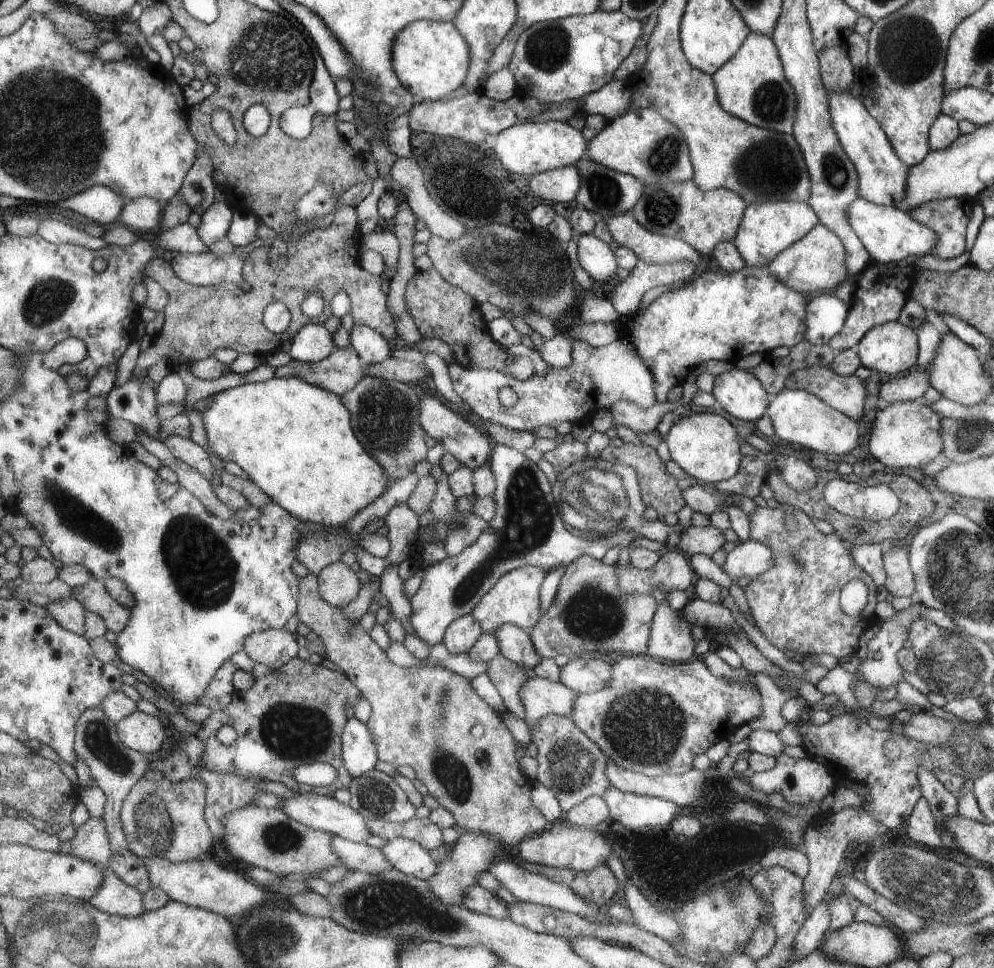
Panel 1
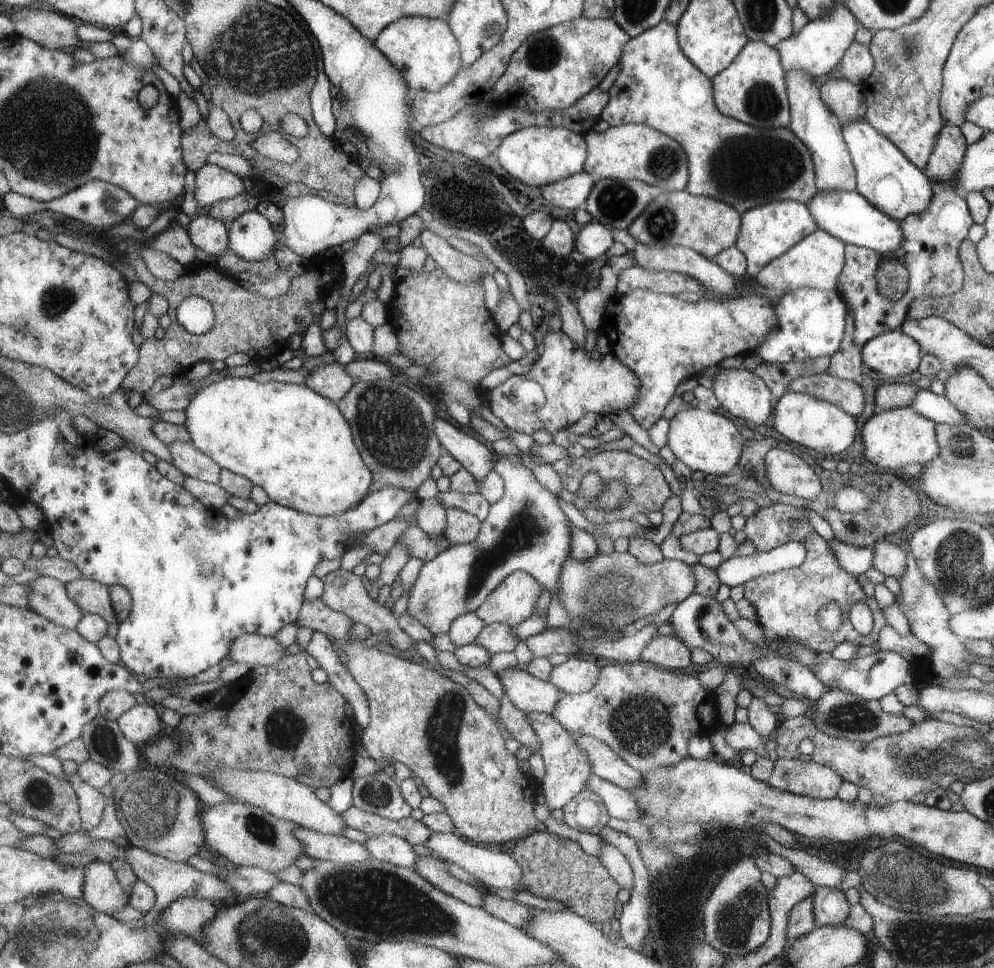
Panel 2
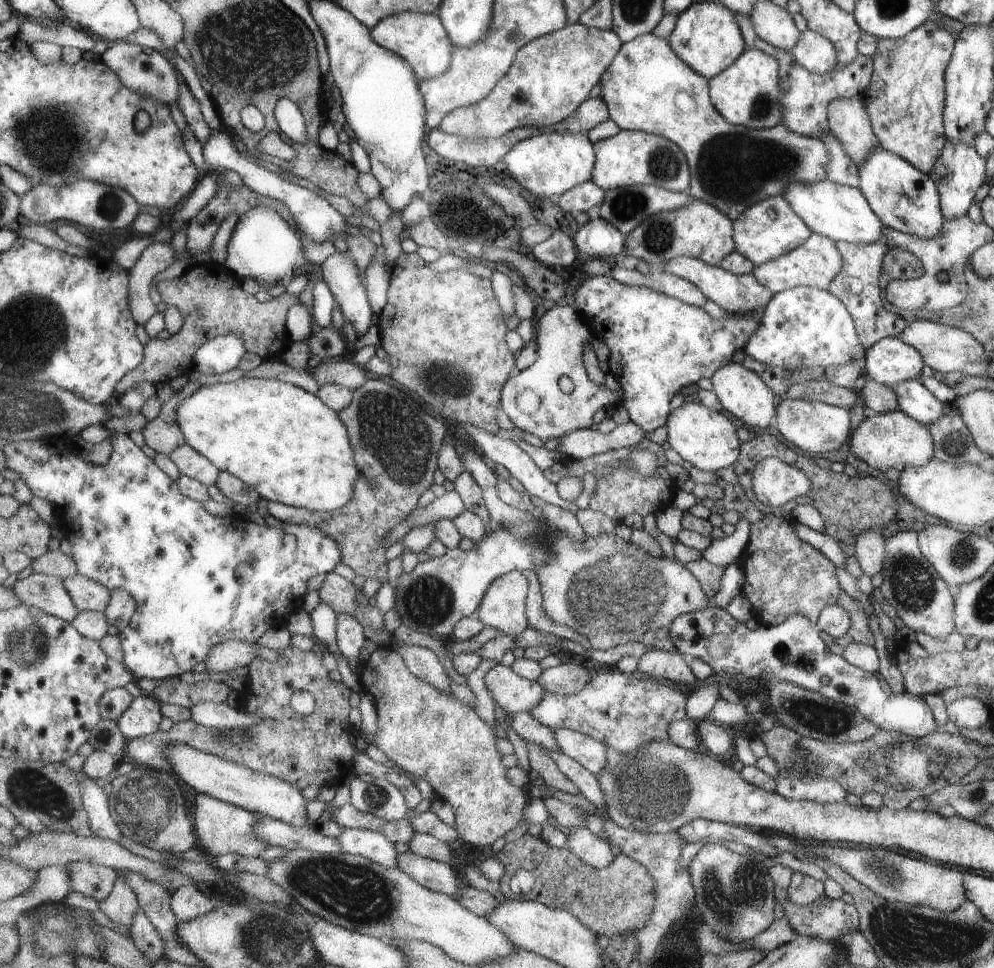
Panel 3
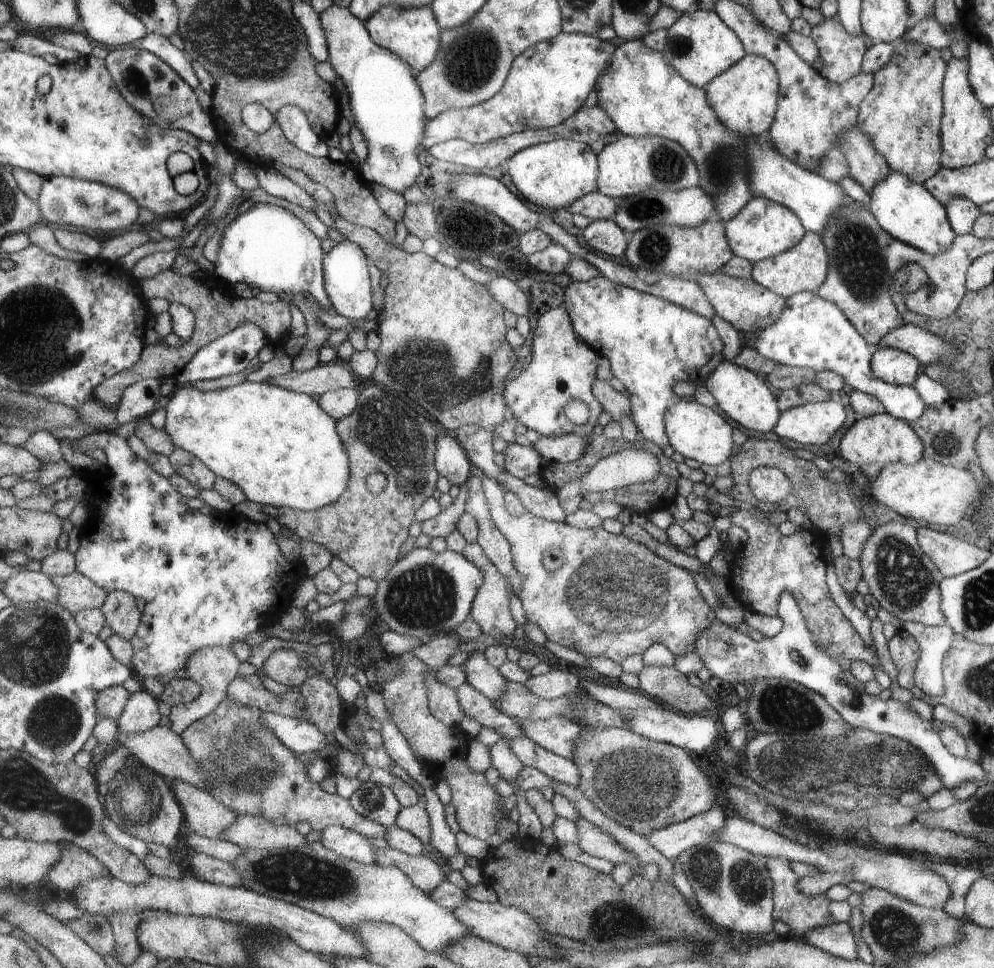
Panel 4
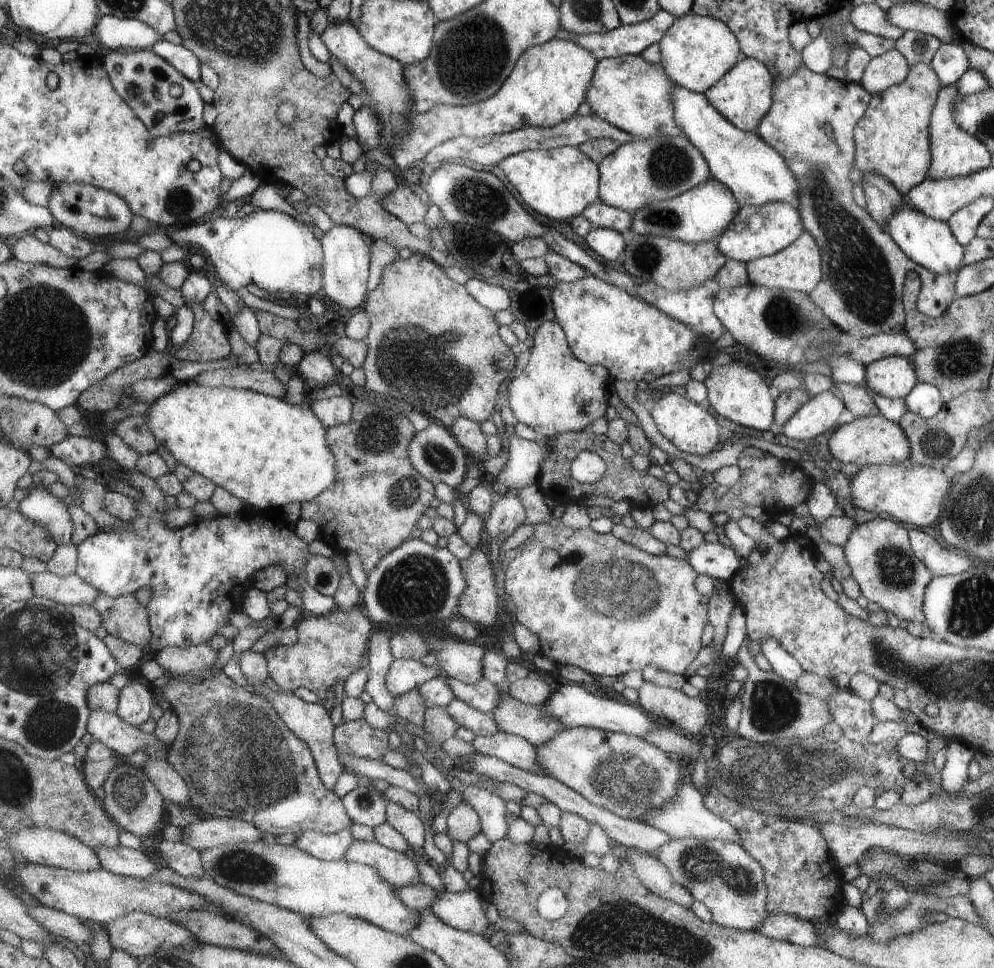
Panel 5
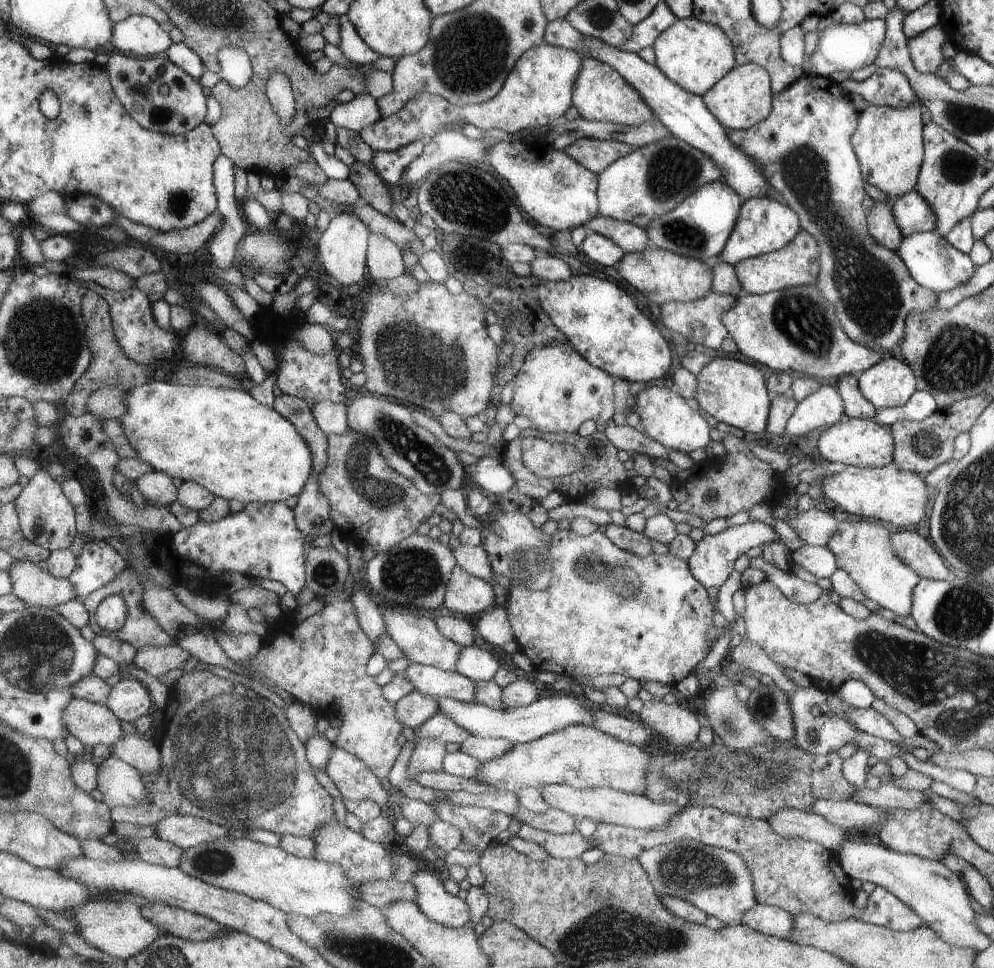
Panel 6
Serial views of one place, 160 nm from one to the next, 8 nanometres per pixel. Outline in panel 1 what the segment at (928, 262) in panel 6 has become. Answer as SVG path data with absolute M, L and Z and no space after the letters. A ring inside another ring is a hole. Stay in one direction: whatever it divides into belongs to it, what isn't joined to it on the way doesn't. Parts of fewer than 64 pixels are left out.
M826 90L827 112L835 136L841 142L845 154L850 158L858 173L858 197L873 205L893 206L905 196L907 172L909 167L891 148L889 138L883 133L881 126L867 112L866 106L859 96L851 96L848 92L829 92Z

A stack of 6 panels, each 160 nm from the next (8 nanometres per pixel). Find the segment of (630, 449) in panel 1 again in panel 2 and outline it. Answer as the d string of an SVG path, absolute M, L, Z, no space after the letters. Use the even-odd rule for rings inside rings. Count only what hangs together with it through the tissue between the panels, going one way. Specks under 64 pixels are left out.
M599 450L597 456L581 458L581 460L579 458L577 460L563 458L555 462L555 471L560 476L563 476L563 486L567 486L567 490L571 490L573 494L576 494L580 488L579 480L581 478L583 480L589 472L597 472L607 482L611 482L613 478L621 478L627 484L627 492L629 492L630 497L617 510L614 509L613 512L609 513L609 507L598 503L593 503L585 510L584 516L596 524L606 524L607 522L618 520L629 521L631 516L637 513L647 515L651 512L660 511L663 504L665 504L665 500L671 496L668 485L658 470L658 466L654 466L647 462L647 460L633 456L629 452L602 452L602 450Z

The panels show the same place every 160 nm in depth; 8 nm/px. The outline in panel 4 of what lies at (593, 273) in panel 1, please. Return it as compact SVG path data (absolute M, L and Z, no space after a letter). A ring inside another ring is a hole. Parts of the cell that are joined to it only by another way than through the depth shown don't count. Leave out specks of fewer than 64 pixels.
M612 219L593 221L583 232L589 248L609 254L609 256L621 256L626 252L626 244L629 242L628 234L619 228Z

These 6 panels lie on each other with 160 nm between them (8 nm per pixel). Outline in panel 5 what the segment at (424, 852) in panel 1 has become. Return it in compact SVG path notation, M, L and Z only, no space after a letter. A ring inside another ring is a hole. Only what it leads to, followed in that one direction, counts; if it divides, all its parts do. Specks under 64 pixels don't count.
M347 827L332 835L314 830L305 831L299 834L293 845L318 859L340 861L345 859L346 852L354 842L353 834Z

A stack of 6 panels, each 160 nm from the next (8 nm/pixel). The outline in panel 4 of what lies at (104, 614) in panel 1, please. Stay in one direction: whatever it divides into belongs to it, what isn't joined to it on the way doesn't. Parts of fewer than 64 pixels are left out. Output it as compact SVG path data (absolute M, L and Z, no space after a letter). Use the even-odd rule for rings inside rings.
M79 571L51 577L59 587L60 603L73 614L85 609L102 608L108 592Z

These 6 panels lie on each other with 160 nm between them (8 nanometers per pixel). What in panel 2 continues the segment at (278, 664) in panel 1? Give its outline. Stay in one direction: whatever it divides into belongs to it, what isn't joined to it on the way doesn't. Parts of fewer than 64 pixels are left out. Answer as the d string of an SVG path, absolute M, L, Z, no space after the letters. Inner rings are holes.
M248 633L242 635L231 646L231 654L228 658L234 663L249 664L255 666L271 666L279 664L285 656L285 646L273 636Z

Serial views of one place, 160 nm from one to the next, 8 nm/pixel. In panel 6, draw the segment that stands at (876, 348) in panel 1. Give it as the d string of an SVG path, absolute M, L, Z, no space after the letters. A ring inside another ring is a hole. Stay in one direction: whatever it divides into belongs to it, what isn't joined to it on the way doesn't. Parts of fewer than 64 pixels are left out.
M888 354L861 372L858 387L877 410L898 407L914 394L913 373L906 361L898 355Z

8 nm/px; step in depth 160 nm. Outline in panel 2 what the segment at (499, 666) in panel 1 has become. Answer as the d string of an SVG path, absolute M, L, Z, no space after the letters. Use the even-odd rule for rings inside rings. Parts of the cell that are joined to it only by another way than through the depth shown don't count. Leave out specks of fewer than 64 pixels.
M504 690L500 704L498 718L505 725L512 738L517 739L521 745L531 748L533 752L540 753L541 742L533 729L529 714L515 706L515 702L507 694L507 690Z

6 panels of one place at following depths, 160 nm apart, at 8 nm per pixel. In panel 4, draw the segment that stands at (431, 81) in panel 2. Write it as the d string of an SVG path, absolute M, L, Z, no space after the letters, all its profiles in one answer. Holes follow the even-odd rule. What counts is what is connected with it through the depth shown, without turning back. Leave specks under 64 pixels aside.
M397 5L382 6L365 23L372 39L407 61L416 74L430 67L437 58L443 30L431 6L408 9L402 9Z

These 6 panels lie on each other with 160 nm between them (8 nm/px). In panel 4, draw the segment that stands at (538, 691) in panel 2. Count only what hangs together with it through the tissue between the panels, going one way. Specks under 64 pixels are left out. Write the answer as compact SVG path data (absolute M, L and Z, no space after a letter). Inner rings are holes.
M473 652L473 656L462 665L467 672L467 681L490 700L499 700L509 692L511 682L499 672L485 656L485 652Z

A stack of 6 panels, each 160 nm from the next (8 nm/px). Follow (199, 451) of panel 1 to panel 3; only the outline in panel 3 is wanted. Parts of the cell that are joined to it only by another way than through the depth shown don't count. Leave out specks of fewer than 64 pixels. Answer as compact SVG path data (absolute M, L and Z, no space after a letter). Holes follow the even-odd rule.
M189 444L179 446L170 456L182 475L189 476L202 484L207 484L207 487L211 485L217 487L220 476L219 468L203 454L199 454L193 446Z

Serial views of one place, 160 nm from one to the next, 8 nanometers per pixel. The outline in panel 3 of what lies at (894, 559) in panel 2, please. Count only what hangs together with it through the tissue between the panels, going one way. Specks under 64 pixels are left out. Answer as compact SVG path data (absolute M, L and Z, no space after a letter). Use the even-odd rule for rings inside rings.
M863 530L855 538L855 558L863 575L880 573L885 560L885 540L876 530Z

